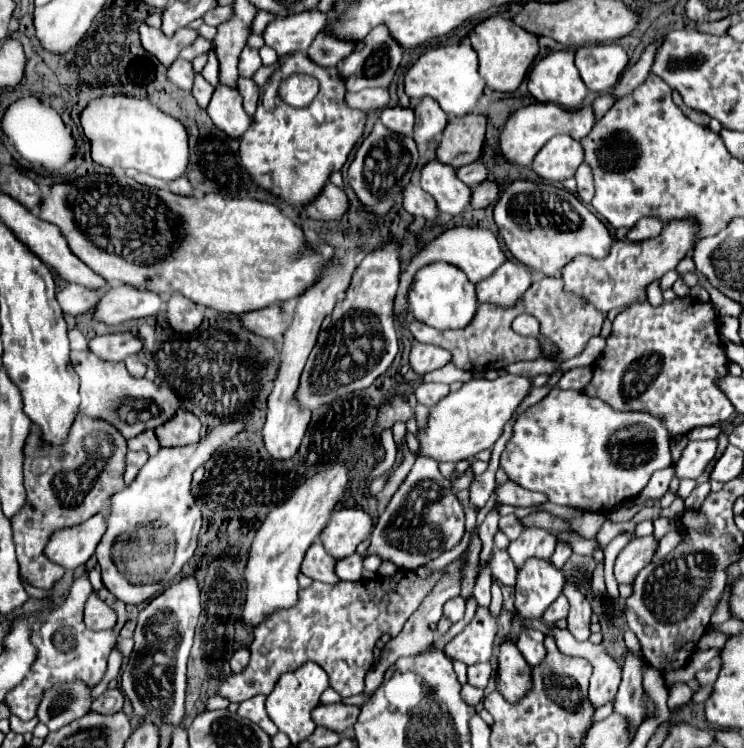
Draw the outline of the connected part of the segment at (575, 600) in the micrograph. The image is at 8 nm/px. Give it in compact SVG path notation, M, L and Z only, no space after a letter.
M566 582L562 594L570 602L570 614L568 614L568 630L570 630L570 634L580 642L588 640L592 610L590 610L590 604L588 604L586 596L582 596L576 582Z

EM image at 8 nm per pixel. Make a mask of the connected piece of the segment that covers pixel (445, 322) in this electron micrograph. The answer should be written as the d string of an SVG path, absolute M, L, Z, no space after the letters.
M436 262L420 268L408 290L408 302L414 318L436 330L464 328L478 308L474 284L464 276L464 272L460 272L460 268L448 262Z

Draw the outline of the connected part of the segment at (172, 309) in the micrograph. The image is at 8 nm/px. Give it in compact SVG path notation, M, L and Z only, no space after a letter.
M172 294L166 304L166 318L174 332L180 334L192 334L200 328L204 310L198 304L192 304L192 300Z

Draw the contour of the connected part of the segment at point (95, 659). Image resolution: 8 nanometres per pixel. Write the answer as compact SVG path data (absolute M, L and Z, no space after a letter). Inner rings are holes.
M80 576L70 592L68 598L56 606L56 610L48 616L48 620L44 620L42 628L38 630L38 634L34 636L34 644L38 648L38 658L32 664L28 676L6 696L6 704L12 708L12 714L16 714L22 720L32 720L36 716L36 708L40 702L40 696L44 694L44 690L48 690L54 684L60 682L70 682L70 680L84 680L88 686L96 686L104 674L106 674L106 662L108 662L108 654L116 644L118 632L126 622L126 604L116 600L106 588L98 590L98 596L110 604L110 608L114 608L118 612L118 622L114 628L110 630L100 630L100 632L92 632L84 626L82 622L82 612L84 612L84 602L88 598L88 594L94 592L88 576Z

